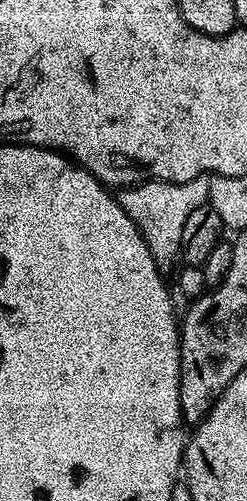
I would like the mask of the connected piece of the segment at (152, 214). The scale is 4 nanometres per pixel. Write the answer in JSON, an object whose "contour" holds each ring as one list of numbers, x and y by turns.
{"contour":[[206,175,184,182,146,179,117,190,120,207,124,207,132,223,136,223,140,235,144,235,144,243,148,243,148,251,152,251,152,259,156,259,160,267,167,267,166,265,172,264,174,260,179,260,184,225,190,212,207,204,209,181,210,177]]}

